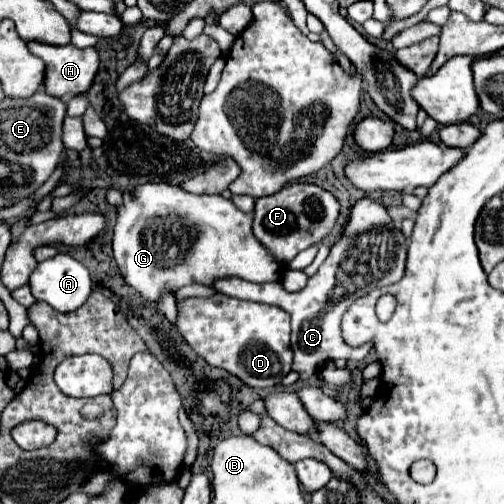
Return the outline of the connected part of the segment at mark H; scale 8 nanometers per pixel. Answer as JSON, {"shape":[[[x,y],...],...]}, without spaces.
{"shape":[[[26,42],[28,50],[34,52],[38,58],[44,60],[46,64],[46,74],[44,74],[44,90],[50,96],[56,98],[70,98],[76,94],[84,94],[90,90],[94,74],[98,70],[98,54],[94,48],[76,48],[72,44],[66,46],[46,46],[42,42]]]}

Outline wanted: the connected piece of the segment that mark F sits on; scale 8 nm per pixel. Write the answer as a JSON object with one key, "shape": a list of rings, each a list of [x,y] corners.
{"shape":[[[296,182],[284,186],[272,196],[256,200],[254,206],[254,236],[276,256],[280,264],[288,264],[304,248],[322,242],[334,228],[338,218],[338,200],[316,184]]]}

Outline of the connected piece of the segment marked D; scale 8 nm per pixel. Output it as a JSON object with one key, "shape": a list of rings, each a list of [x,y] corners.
{"shape":[[[214,294],[210,298],[190,298],[178,304],[176,328],[184,336],[184,340],[194,348],[194,352],[202,356],[210,366],[228,370],[252,388],[278,386],[282,378],[292,370],[294,352],[290,350],[290,314],[286,314],[278,306],[228,298],[224,294]]]}

